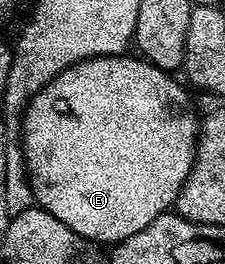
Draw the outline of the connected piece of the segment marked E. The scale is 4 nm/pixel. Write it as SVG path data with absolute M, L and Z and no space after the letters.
M127 53L106 56L105 58L87 58L70 68L66 68L50 84L46 84L33 96L24 112L22 119L22 149L24 152L24 165L28 167L32 179L32 191L36 197L36 205L41 210L50 212L50 216L58 216L66 228L78 232L78 236L89 238L97 244L115 244L126 240L126 236L134 236L134 232L142 232L158 216L169 213L176 205L176 198L182 192L186 180L192 171L196 159L196 139L200 137L201 119L196 118L196 110L188 99L188 94L175 82L173 75L167 70L158 68L152 62L144 61L143 57L128 58Z

